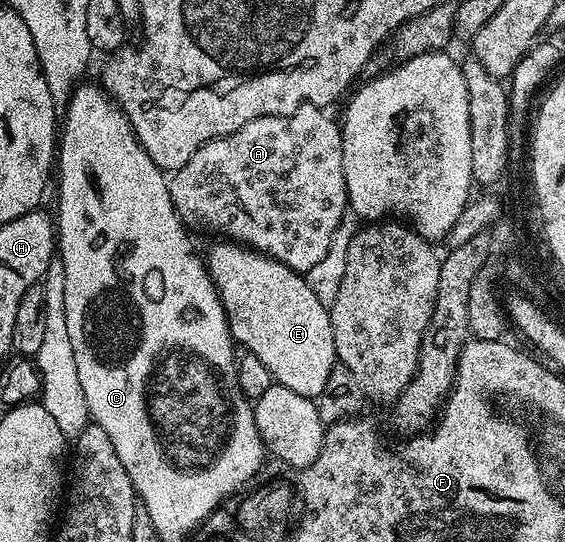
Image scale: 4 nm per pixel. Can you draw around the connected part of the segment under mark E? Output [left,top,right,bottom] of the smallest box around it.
[208,240,336,399]

